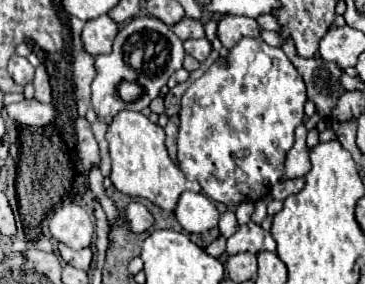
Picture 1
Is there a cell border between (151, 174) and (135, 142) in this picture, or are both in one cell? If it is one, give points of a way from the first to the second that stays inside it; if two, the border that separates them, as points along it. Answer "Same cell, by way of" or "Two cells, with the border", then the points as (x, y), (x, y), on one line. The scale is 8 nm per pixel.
Same cell, by way of (147, 158)

